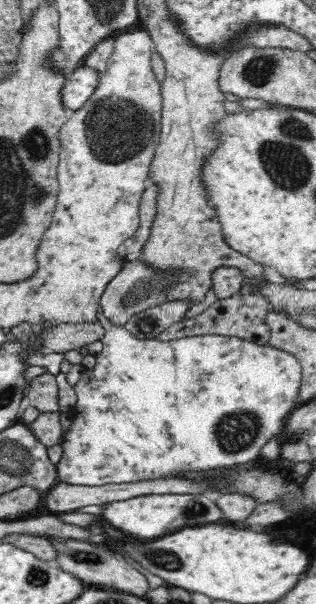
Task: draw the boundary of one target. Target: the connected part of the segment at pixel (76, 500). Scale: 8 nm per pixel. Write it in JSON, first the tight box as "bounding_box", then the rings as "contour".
{"bounding_box":[41,479,207,515],"contour":[[[157,479],[157,481],[141,481],[141,483],[127,483],[127,485],[73,485],[58,481],[53,487],[50,487],[41,499],[41,507],[45,513],[59,513],[63,515],[66,512],[72,512],[80,507],[87,507],[87,505],[100,505],[111,503],[114,501],[125,501],[131,497],[139,497],[139,495],[151,495],[151,493],[203,493],[207,487],[199,487],[193,485],[189,481],[179,481],[179,479]]]}

